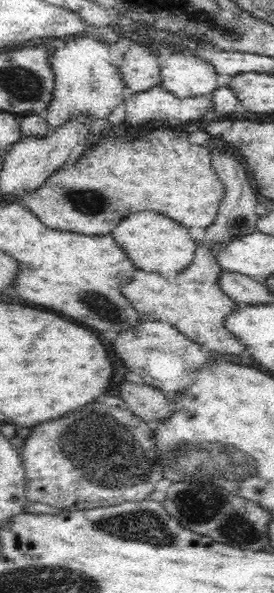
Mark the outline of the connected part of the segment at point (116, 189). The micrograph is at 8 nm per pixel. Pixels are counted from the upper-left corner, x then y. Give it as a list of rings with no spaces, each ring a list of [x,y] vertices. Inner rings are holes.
[[[155,128],[139,132],[129,142],[123,142],[121,136],[108,131],[107,138],[93,148],[85,149],[75,164],[66,163],[38,189],[25,192],[19,202],[47,228],[85,235],[109,235],[123,214],[139,210],[155,210],[181,226],[206,229],[219,214],[224,192],[223,183],[217,180],[217,174],[211,168],[207,148],[195,142],[189,143],[186,132]]]

